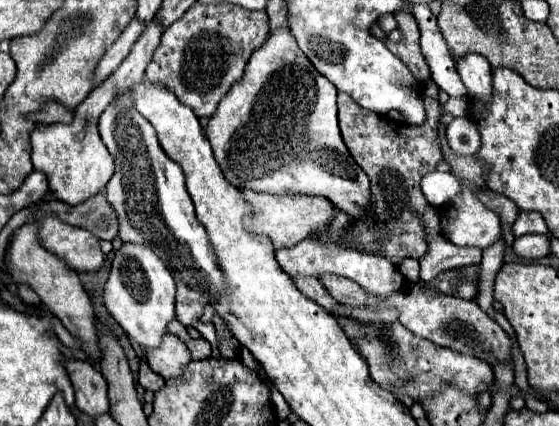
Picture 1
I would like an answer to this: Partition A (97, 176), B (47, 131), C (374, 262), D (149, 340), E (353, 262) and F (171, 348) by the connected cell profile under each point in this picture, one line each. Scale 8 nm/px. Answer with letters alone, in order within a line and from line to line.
A B
C E
D
F

